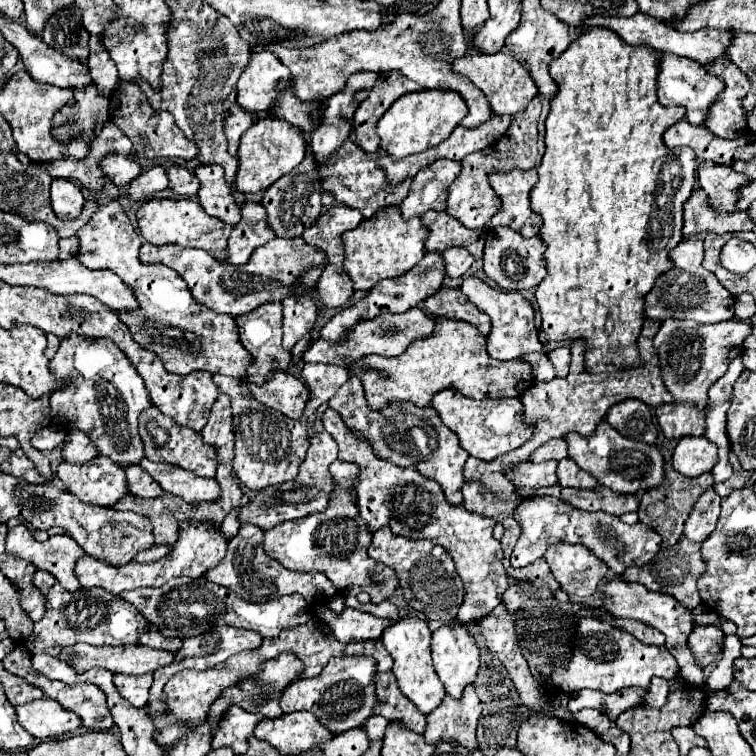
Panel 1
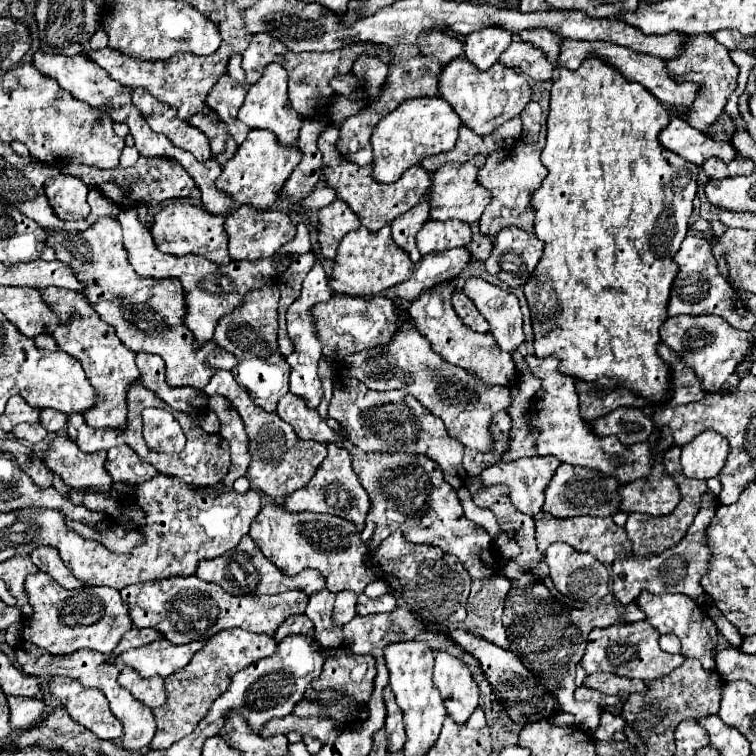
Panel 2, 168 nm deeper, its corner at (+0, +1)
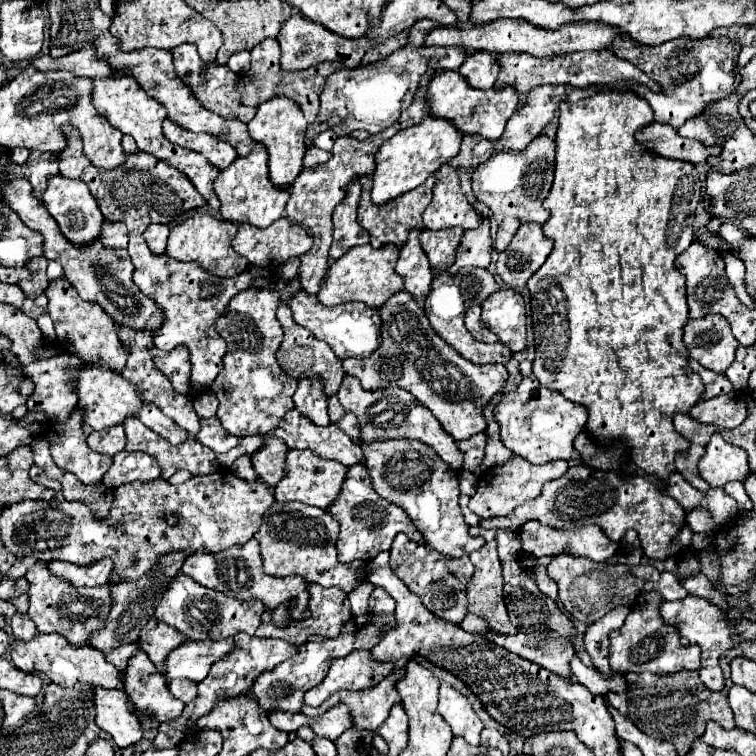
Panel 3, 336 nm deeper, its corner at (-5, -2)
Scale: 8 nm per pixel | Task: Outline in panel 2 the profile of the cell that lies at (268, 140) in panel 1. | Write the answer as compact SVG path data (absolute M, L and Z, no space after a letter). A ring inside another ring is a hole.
M251 129L247 139L239 147L239 153L235 153L235 157L223 167L215 185L217 185L217 189L225 191L239 205L249 205L257 211L269 211L275 205L275 201L279 199L279 193L281 193L285 181L289 179L289 175L293 173L293 169L297 167L301 157L303 155L295 147L283 149L275 141L275 135L271 131Z

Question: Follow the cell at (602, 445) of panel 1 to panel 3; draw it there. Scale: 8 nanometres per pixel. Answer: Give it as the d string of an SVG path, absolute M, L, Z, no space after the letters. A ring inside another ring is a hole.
M520 362L522 382L516 392L508 394L494 410L496 420L500 422L500 438L508 450L516 456L526 458L532 464L546 464L552 460L566 460L572 464L580 464L580 454L572 446L576 438L576 430L584 430L588 412L582 404L570 402L560 392L552 392L550 388L542 388L542 384L532 374L532 362Z

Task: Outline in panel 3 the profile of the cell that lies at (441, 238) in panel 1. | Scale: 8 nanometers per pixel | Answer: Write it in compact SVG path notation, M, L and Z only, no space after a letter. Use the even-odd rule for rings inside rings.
M446 228L446 230L424 230L420 234L420 244L430 260L430 266L436 270L446 270L454 264L456 248L460 246L464 230Z

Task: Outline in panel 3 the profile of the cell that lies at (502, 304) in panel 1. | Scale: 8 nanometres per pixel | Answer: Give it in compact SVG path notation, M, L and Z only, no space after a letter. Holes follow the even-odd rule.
M500 288L490 294L482 302L482 320L512 352L526 348L526 310L520 292Z

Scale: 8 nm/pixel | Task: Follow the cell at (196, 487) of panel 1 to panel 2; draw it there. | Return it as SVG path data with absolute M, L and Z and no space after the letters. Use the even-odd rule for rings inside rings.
M119 445L109 449L107 453L107 461L105 461L105 469L111 475L113 483L127 483L127 485L139 485L151 477L155 477L155 467L141 461L139 455L127 447L127 445Z

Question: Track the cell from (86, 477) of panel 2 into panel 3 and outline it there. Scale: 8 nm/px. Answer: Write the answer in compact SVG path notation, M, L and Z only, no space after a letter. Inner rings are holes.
M74 408L66 424L54 424L48 434L50 454L58 468L78 476L84 484L98 484L112 466L112 458L88 448L82 434L82 410Z

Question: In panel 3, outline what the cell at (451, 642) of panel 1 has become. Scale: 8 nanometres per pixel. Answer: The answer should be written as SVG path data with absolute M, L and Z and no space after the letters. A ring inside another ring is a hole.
M446 682L440 686L438 712L450 724L454 736L462 736L472 746L480 744L480 730L484 728L482 720L474 712L468 698Z

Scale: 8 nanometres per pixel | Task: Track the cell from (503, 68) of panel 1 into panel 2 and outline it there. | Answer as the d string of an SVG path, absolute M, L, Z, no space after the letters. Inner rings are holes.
M461 57L445 65L437 79L439 79L439 97L445 99L455 109L463 125L467 125L477 135L493 133L495 127L517 117L531 101L531 87L525 75L515 69L507 69L501 63L493 65L489 71L479 73L467 59Z

